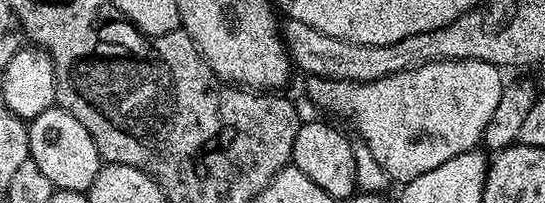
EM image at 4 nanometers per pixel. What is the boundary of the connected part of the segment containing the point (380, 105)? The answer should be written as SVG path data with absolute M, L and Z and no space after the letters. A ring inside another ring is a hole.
M444 60L429 62L371 82L337 82L331 78L307 77L305 97L315 107L322 109L323 106L347 118L354 125L357 137L368 146L388 178L395 183L405 184L416 180L416 176L424 176L424 172L432 172L432 168L440 168L440 164L475 149L481 143L484 128L488 128L488 120L492 120L496 104L500 104L500 92L504 85L502 74L499 67L487 62Z

